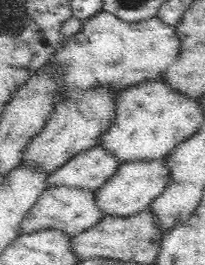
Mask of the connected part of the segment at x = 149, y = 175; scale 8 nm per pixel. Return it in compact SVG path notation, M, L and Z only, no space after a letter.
M158 157L152 160L120 162L112 178L108 179L99 189L95 190L99 208L105 216L128 217L148 210L152 201L162 195L164 187L170 184L170 167L166 158Z

